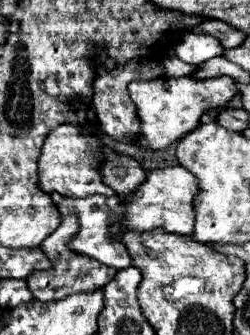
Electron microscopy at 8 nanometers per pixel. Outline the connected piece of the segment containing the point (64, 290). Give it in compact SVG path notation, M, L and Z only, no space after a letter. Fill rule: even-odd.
M69 216L69 220L63 220L63 224L43 242L43 248L51 256L53 268L43 272L33 272L31 276L27 276L27 284L35 300L55 302L55 300L61 300L63 296L71 296L79 292L95 292L103 288L107 282L111 282L113 276L117 274L115 268L107 268L105 264L99 264L99 260L91 260L89 256L79 256L67 248L67 240L69 236L75 234L75 228L79 228L79 224L75 222L75 216Z

